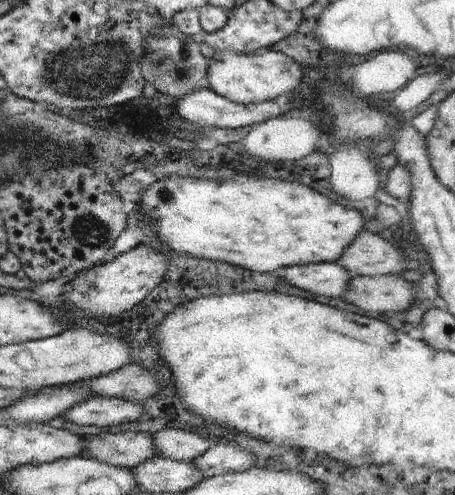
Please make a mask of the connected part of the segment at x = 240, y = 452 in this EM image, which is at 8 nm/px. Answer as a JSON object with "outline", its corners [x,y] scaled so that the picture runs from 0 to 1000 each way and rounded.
{"outline":[[[468,891],[455,911],[429,925],[424,935],[446,958],[446,966],[490,960],[503,954],[541,954],[563,943],[560,909],[536,909],[514,895]]]}

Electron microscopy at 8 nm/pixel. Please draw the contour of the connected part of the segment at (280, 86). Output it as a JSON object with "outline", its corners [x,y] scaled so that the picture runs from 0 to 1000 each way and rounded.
{"outline":[[[492,99],[475,117],[462,119],[448,158],[457,164],[457,178],[477,192],[499,198],[505,206],[543,212],[600,204],[615,190],[642,186],[659,170],[668,141],[673,137],[659,127],[615,103],[582,99],[567,111],[549,111]]]}

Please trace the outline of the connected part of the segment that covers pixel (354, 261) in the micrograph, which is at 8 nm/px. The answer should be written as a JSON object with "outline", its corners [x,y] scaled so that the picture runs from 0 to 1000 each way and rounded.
{"outline":[[[796,463],[787,477],[756,503],[743,533],[774,560],[853,558],[888,549],[888,513],[875,509],[848,483]]]}

